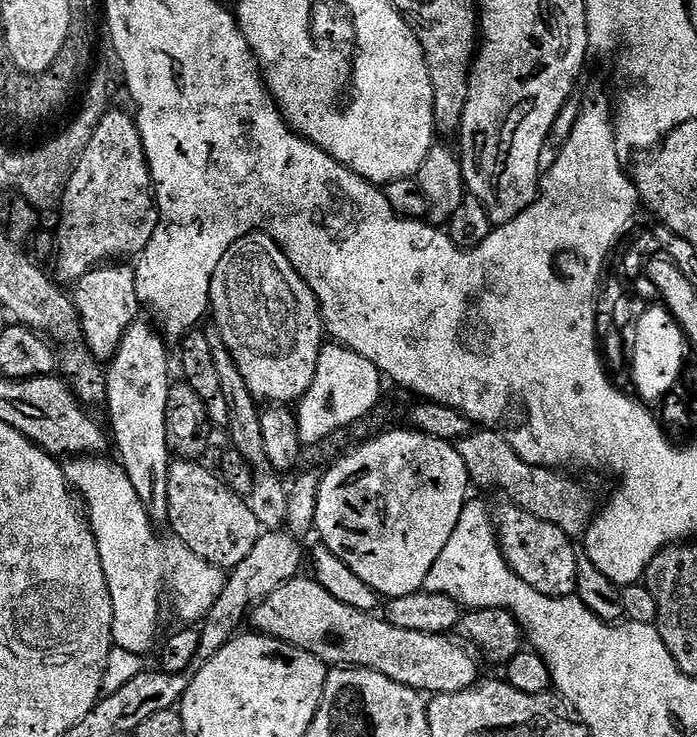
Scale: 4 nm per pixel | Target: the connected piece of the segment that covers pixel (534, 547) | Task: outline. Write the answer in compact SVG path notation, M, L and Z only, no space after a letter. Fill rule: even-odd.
M504 502L500 509L495 509L494 523L504 561L515 576L526 582L526 586L547 596L570 596L575 593L578 554L572 550L573 541L568 533L550 522L542 522L542 518L534 518L534 514L511 502Z

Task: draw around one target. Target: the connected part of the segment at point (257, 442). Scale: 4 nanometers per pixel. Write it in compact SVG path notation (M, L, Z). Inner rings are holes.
M215 330L209 331L208 341L210 350L214 354L214 366L218 369L222 395L226 397L226 414L228 415L226 431L232 435L231 447L244 455L252 471L252 489L246 493L248 505L250 510L254 510L254 518L258 518L267 531L277 531L287 523L288 494L286 484L281 481L283 480L281 475L270 465L266 455L266 446L262 442L261 409L258 407L257 400L250 394L230 350L226 350L220 333Z

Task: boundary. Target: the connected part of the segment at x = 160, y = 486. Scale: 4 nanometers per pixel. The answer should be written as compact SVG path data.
M133 322L107 365L106 409L108 408L110 440L114 452L116 448L120 455L118 463L129 476L152 523L160 526L168 518L170 453L166 442L166 398L170 379L168 380L168 354L164 350L165 337L151 323L148 324Z

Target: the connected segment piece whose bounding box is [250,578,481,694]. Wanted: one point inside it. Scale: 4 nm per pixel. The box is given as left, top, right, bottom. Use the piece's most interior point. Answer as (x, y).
(302, 613)

